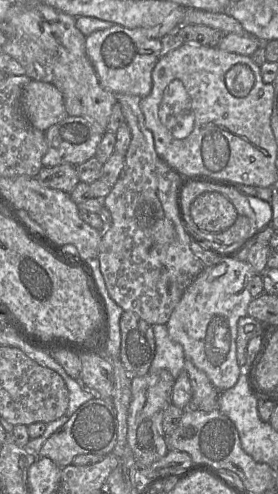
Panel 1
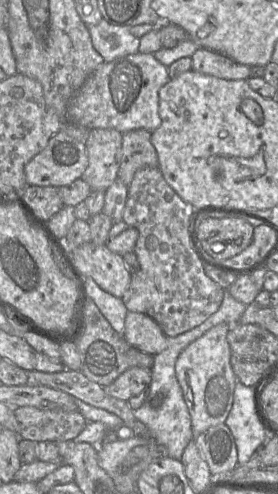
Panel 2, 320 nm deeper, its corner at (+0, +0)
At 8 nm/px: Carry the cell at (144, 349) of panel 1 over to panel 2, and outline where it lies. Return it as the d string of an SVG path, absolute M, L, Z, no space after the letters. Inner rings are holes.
M132 367L124 371L110 385L104 387L107 394L112 397L128 401L149 387L152 370L145 367Z

